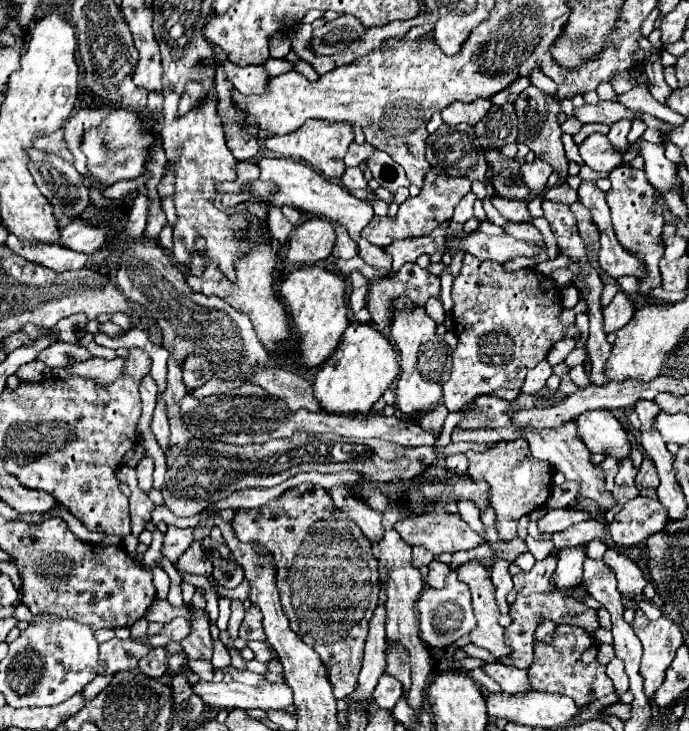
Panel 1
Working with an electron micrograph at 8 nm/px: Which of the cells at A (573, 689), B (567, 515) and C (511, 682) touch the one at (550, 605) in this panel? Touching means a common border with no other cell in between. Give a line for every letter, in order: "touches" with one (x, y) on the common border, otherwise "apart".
A: touches (588, 635)
B: apart
C: touches (512, 665)

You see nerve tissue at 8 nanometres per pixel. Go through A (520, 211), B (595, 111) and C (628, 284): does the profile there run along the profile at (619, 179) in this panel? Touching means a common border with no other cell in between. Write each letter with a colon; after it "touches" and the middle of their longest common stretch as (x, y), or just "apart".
A: apart
B: apart
C: touches (638, 287)

